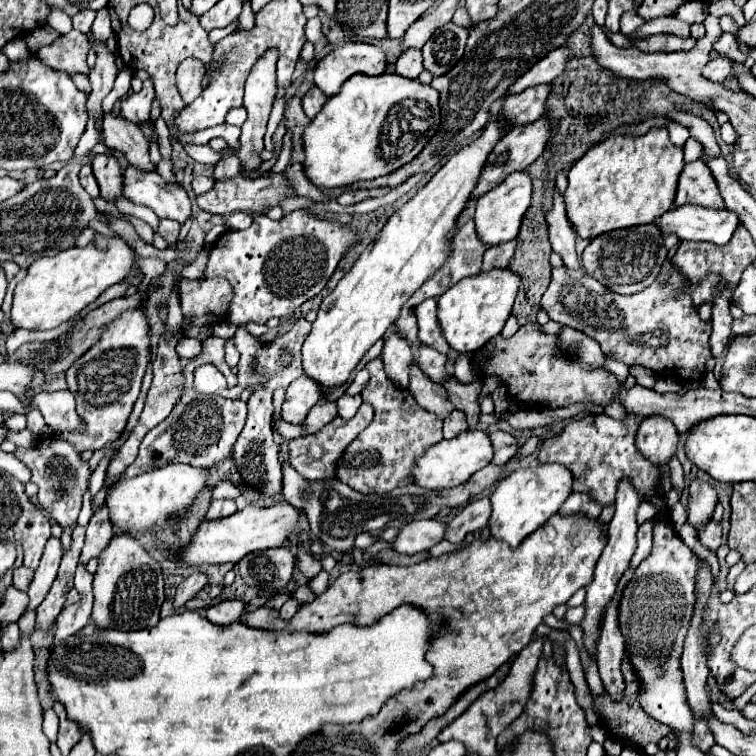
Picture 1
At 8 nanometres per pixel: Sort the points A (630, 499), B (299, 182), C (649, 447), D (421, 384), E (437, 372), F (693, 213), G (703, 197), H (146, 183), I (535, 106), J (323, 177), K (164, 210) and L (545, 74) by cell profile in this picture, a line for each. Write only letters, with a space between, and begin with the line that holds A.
A
B
C
D
E
F
G
H K
I
J
L

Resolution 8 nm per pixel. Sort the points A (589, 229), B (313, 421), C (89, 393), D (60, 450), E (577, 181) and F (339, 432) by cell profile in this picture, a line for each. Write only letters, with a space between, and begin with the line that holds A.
A E
B
C
D
F

